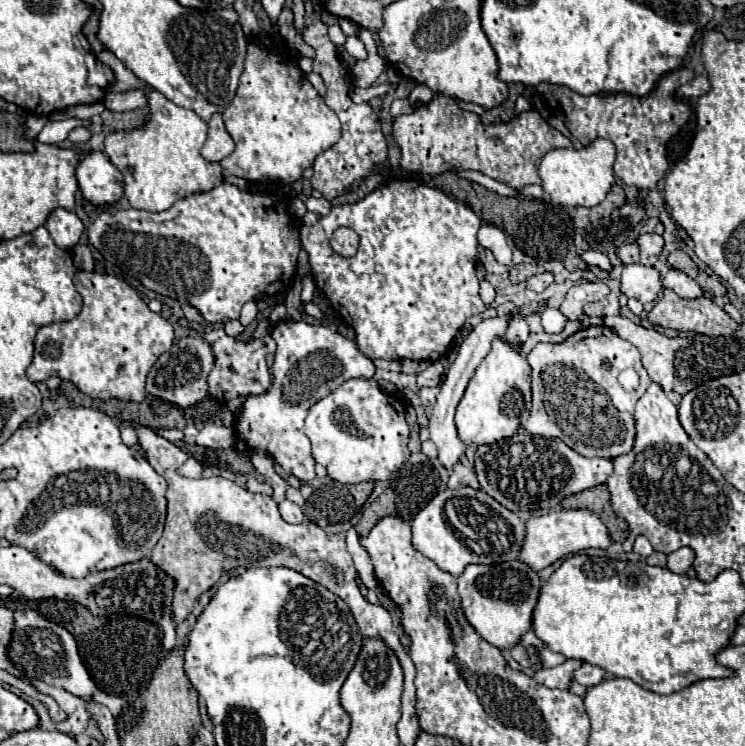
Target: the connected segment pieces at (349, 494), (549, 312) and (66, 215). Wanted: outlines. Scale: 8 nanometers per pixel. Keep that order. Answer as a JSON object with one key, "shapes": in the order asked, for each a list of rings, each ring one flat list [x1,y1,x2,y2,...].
{"shapes":[[[328,482,306,500,304,512,320,528,352,520,372,494,372,482,340,484]],[[545,308,541,313,541,324,547,333,561,332,567,321,559,309]],[[64,208,52,210,50,220,46,220,46,228,48,224,50,224,50,236,60,248,72,248,74,244,78,244,84,232,82,220,74,212,64,210]]]}

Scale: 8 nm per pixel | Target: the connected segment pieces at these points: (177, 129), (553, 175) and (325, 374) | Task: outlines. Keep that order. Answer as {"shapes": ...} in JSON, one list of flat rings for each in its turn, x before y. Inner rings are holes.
{"shapes":[[[102,50,98,54,98,60,114,72,116,80,108,86,108,90,112,92,140,90,144,92,150,106,150,116,140,128,112,132,106,136,104,142,110,162,124,176,124,196,128,198,128,202,140,210,162,212,168,210,176,200,200,192,210,192,214,186,218,186,224,180,222,168,218,164,206,162,200,156,208,124,194,110,176,106,174,102,164,98,158,90,146,88,128,68,124,68,124,64,112,52]],[[594,140,590,146,582,150,552,150,542,158,538,168,542,178,542,188,552,202,560,206,596,206,600,204,610,186,614,184,612,164,616,158,616,148,608,140]],[[288,320,278,322,272,336,278,344,272,364,272,386,264,394,244,400,236,416,236,436,252,450,264,450,274,464,280,464,300,482,310,484,316,478,316,462,310,452,308,436,304,434,308,410,346,380,372,378,374,364,358,352,356,342,340,336,332,326]]]}

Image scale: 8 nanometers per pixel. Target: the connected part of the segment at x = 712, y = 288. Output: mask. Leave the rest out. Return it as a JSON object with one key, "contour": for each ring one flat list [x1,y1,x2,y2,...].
{"contour":[[698,270,695,280,704,292,709,292,714,297,725,296,727,294,724,286,716,278,709,276,701,270]]}

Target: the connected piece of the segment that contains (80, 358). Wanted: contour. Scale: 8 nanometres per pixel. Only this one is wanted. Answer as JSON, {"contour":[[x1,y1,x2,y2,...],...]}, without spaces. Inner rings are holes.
{"contour":[[76,272,74,286,82,296,82,310,74,320,68,322,52,322,38,330,34,340,34,360,26,370,26,376,32,382,44,382,50,376,60,376,62,380,74,382,84,394,100,400,120,398,142,402,146,398,144,382,158,360,160,354,168,352,174,342,174,328,160,314,148,310,146,302,138,296,138,292,120,278,102,276,96,272]]}

